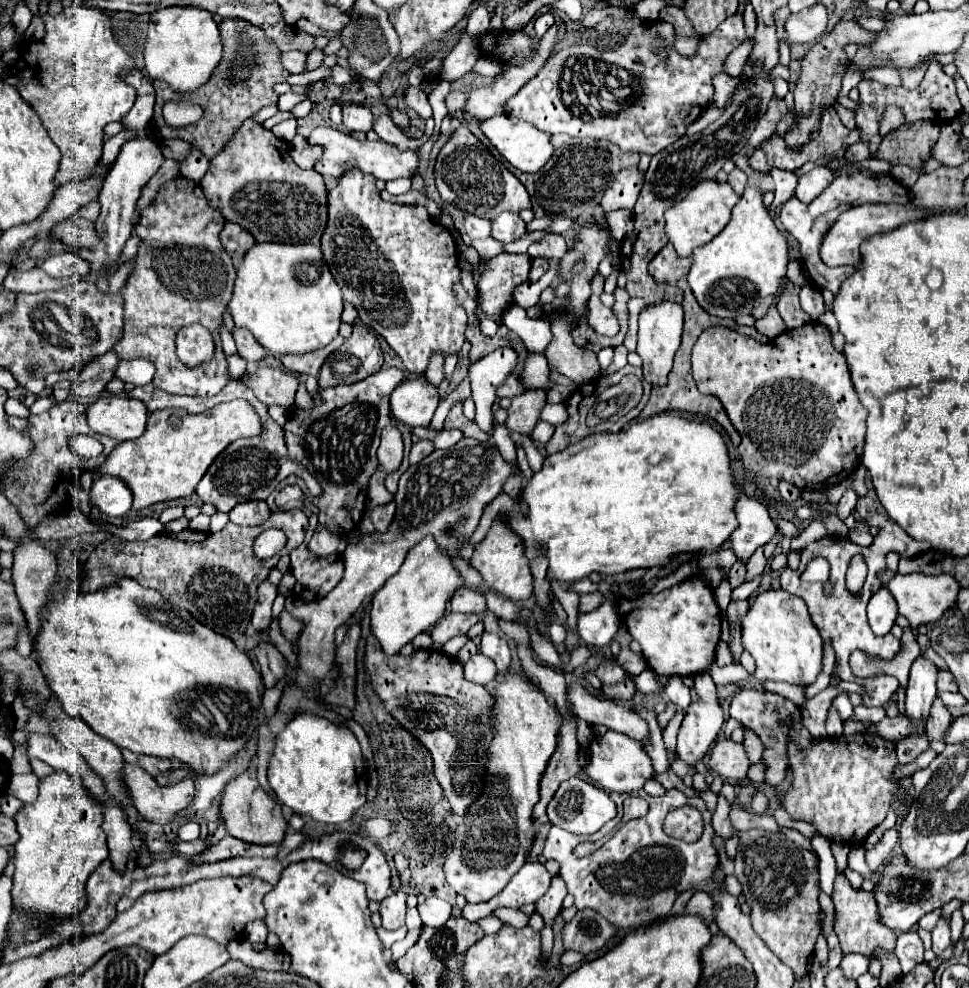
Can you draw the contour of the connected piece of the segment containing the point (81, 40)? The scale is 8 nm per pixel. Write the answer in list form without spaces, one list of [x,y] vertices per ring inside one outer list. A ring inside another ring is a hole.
[[[68,5],[58,15],[46,13],[46,35],[42,39],[30,41],[20,57],[12,65],[14,75],[18,77],[18,93],[22,99],[36,111],[42,119],[50,139],[62,151],[60,169],[56,175],[56,185],[64,185],[74,179],[84,179],[98,165],[104,145],[104,127],[110,121],[120,121],[122,115],[130,111],[136,99],[136,91],[124,83],[122,75],[136,71],[134,59],[114,41],[112,23],[106,11],[92,9],[86,5]]]

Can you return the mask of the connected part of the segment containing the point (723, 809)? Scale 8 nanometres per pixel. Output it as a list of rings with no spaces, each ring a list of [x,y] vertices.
[[[720,795],[720,797],[718,797],[716,813],[712,815],[712,827],[714,827],[716,835],[720,835],[720,837],[724,837],[724,839],[728,839],[728,837],[734,833],[728,815],[730,815],[730,803],[728,803],[728,799],[726,799],[724,795]]]

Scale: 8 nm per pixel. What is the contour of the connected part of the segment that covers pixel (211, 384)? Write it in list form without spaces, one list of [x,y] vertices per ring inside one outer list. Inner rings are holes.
[[[176,177],[164,183],[154,203],[144,209],[134,227],[142,243],[134,273],[122,289],[124,335],[114,345],[114,351],[122,359],[152,361],[156,365],[154,385],[172,395],[212,397],[232,381],[218,335],[218,325],[222,323],[222,313],[230,301],[236,279],[232,259],[220,245],[224,223],[222,213],[208,207],[198,183]],[[190,323],[204,325],[216,343],[216,357],[204,367],[188,369],[176,355],[176,333]]]

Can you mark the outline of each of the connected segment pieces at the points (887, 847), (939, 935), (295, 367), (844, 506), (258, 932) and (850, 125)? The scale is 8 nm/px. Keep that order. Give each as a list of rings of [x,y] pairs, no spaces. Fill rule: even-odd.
[[[888,829],[884,837],[872,849],[866,851],[866,863],[874,873],[878,873],[880,867],[886,867],[886,863],[890,861],[890,857],[896,851],[896,841],[898,841],[898,831]]]
[[[940,919],[940,923],[932,931],[932,949],[936,955],[940,955],[940,953],[944,953],[944,949],[950,947],[950,943],[952,943],[950,941],[950,925],[948,925],[948,921]]]
[[[336,337],[330,345],[326,345],[324,349],[312,351],[312,353],[304,353],[304,355],[284,355],[282,357],[282,365],[294,373],[306,373],[306,375],[318,375],[322,363],[328,359],[330,353],[334,353],[340,345],[344,343],[344,337]]]
[[[848,487],[838,503],[838,517],[840,519],[846,519],[850,515],[850,511],[856,507],[856,501],[858,501],[858,495],[854,491],[854,487]]]
[[[256,919],[254,923],[248,923],[246,925],[246,931],[244,931],[244,937],[254,943],[254,941],[260,941],[264,943],[266,941],[266,935],[268,935],[268,929],[266,929],[266,923],[262,919]]]
[[[839,104],[835,106],[835,109],[844,126],[846,126],[849,130],[853,130],[856,127],[854,112]]]

